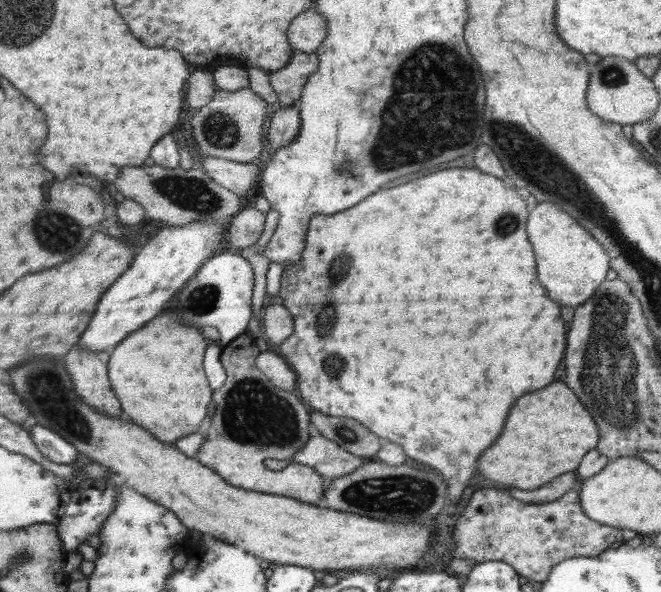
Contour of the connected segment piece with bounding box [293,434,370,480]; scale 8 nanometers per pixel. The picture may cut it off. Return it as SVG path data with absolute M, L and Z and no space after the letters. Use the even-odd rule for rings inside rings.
M310 435L308 442L293 456L293 462L309 466L326 480L347 476L370 461L352 454L322 435Z

